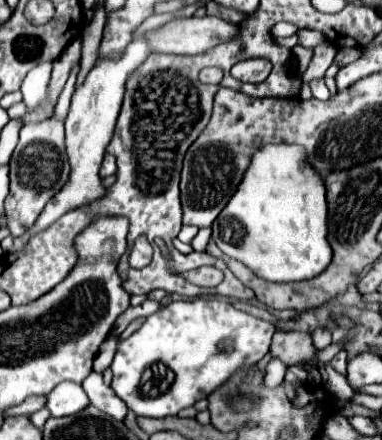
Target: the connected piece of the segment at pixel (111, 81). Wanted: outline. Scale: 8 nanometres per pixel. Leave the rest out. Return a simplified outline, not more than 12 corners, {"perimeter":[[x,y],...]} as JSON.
{"perimeter":[[145,39],[97,61],[65,117],[69,181],[27,235],[103,197],[99,167]]}

